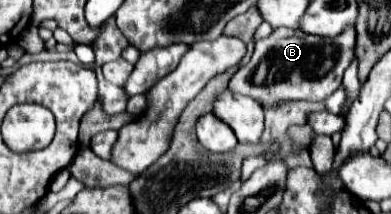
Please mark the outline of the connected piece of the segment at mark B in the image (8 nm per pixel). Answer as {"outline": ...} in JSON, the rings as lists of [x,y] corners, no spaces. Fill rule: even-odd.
{"outline":[[[276,28],[268,38],[256,40],[250,62],[240,66],[240,70],[232,76],[228,90],[232,94],[252,96],[264,108],[276,108],[284,102],[294,102],[294,100],[308,100],[308,102],[324,100],[342,84],[342,74],[354,56],[354,40],[356,40],[354,28],[346,28],[336,38],[320,38],[300,30]],[[262,62],[264,62],[264,76],[256,80],[256,72]]]}

